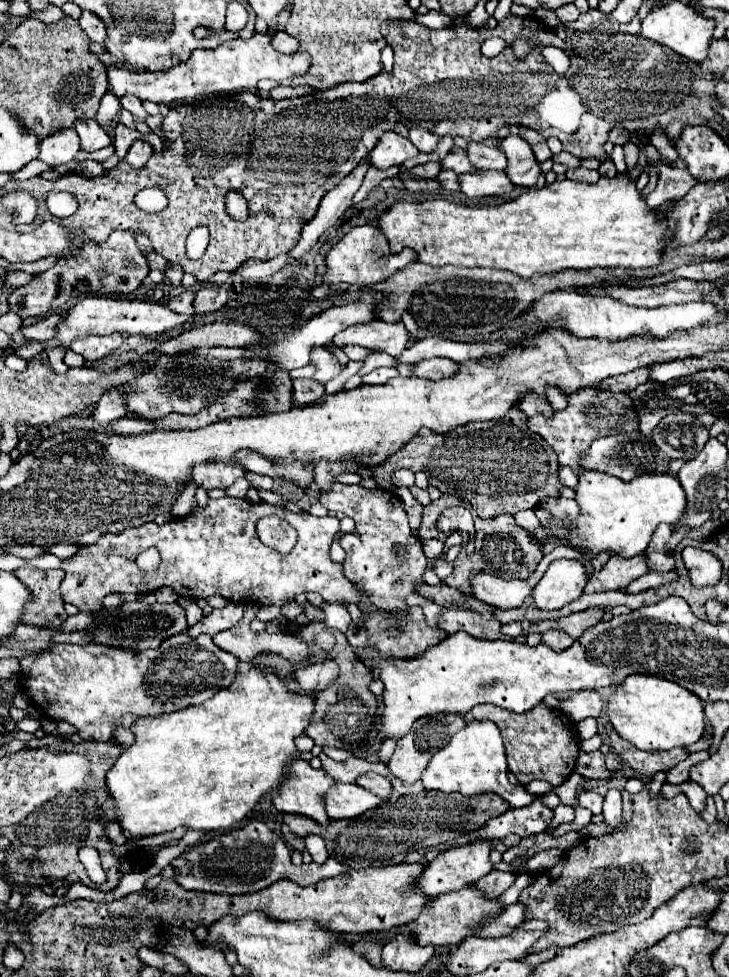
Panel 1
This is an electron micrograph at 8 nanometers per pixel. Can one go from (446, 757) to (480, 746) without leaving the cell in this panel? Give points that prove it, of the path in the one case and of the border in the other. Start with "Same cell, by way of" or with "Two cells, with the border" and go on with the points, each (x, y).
Same cell, by way of (445, 755)

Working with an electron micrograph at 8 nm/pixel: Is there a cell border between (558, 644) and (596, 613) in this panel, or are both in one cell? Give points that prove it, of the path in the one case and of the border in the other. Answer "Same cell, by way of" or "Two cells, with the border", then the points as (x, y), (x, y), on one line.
Two cells, with the border (543, 635), (545, 632), (547, 632), (547, 630), (555, 629), (566, 632), (567, 634), (569, 634), (571, 638), (574, 639)

